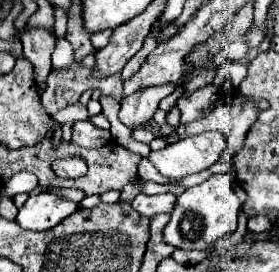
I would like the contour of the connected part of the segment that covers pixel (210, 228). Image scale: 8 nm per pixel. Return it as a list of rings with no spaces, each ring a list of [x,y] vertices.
[[[213,174],[203,184],[193,186],[177,196],[177,202],[171,212],[171,222],[163,230],[163,238],[167,244],[183,250],[205,250],[217,238],[227,236],[237,230],[237,214],[241,210],[241,202],[231,190],[227,174]]]

